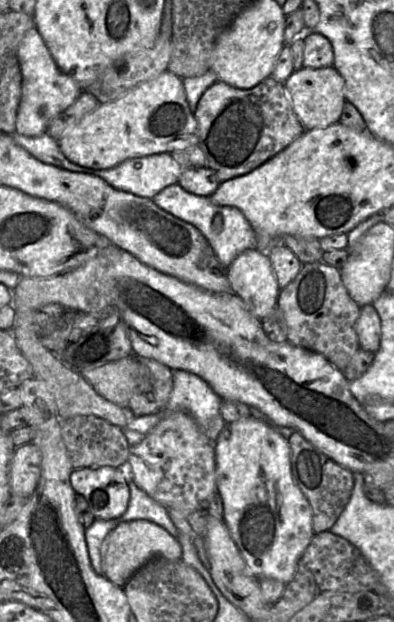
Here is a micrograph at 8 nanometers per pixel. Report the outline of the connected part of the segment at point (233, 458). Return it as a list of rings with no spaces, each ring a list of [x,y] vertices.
[[[248,416],[227,423],[215,442],[215,460],[216,486],[223,502],[224,523],[248,569],[259,579],[277,579],[288,584],[315,533],[311,506],[292,476],[287,438],[272,426]]]

